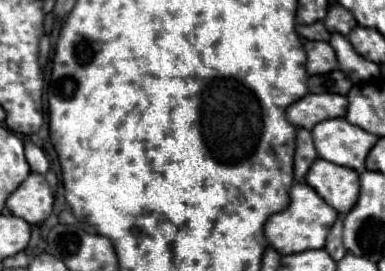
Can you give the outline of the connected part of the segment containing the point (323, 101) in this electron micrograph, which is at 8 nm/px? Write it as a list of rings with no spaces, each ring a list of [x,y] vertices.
[[[319,93],[319,95],[305,95],[297,103],[287,107],[287,119],[295,127],[305,127],[311,129],[313,125],[333,119],[333,117],[343,117],[347,107],[347,99],[337,93]]]

